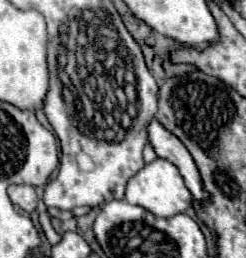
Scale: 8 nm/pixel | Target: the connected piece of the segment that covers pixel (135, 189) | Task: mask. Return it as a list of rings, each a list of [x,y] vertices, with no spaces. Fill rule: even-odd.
[[[157,158],[151,164],[145,164],[135,176],[131,176],[131,180],[127,182],[127,188],[125,188],[125,200],[129,204],[143,206],[145,210],[153,212],[155,216],[163,216],[163,218],[185,212],[193,202],[189,190],[185,188],[183,176],[179,174],[179,168],[175,168],[175,164],[171,164],[169,160],[163,160],[163,158]]]

